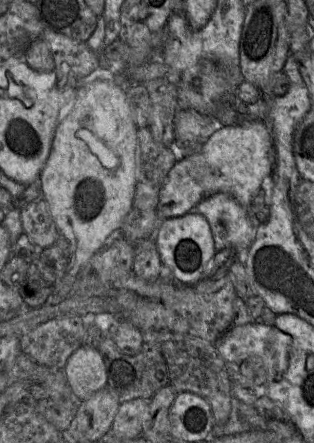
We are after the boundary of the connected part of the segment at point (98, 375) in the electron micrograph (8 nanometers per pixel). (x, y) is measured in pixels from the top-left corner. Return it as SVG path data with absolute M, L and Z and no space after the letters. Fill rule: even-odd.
M81 345L68 358L63 372L72 392L81 401L106 386L106 368L96 347Z

